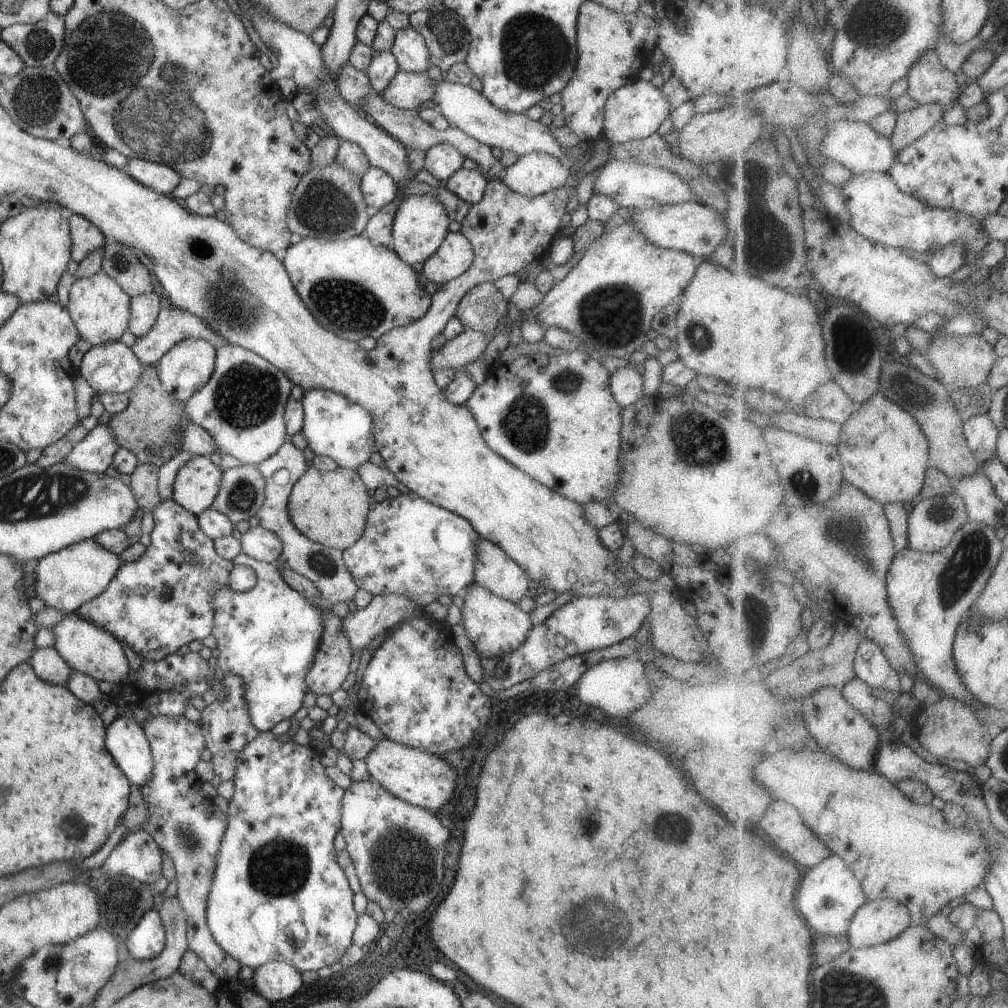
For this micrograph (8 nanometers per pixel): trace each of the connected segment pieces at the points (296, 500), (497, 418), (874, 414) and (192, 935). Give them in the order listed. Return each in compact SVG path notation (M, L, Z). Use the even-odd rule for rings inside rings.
M310 467L292 488L287 512L292 525L311 542L344 551L363 536L372 498L356 471L339 467L320 471Z
M575 349L570 353L563 353L560 354L560 356L541 353L523 355L516 358L512 364L506 365L500 363L493 365L488 369L487 375L484 384L477 386L477 390L470 396L470 399L464 405L472 412L477 426L482 432L484 441L487 442L489 448L492 448L498 455L507 459L513 466L526 472L529 476L532 476L536 481L554 490L556 494L575 501L580 505L592 501L604 503L612 499L621 470L618 460L621 456L621 429L623 424L621 413L623 409L612 397L610 388L611 376L598 359L591 357L586 351L581 349Z
M880 392L868 403L860 405L858 412L843 426L839 450L843 459L846 482L860 488L860 491L866 492L874 501L882 505L909 504L918 494L923 493L927 486L927 472L932 466L931 443L920 422L908 410Z
M155 717L143 727L149 741L154 777L151 784L141 789L142 797L149 809L148 821L140 827L152 836L155 844L167 852L176 867L179 899L187 916L187 942L189 950L208 966L220 982L239 980L241 965L224 953L214 941L207 926L207 897L209 896L216 858L227 828L227 814L221 812L203 794L203 783L195 774L195 767L201 761L207 748L203 731L188 718Z

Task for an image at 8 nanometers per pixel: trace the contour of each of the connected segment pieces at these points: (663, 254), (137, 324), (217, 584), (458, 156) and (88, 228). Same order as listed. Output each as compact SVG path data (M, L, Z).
M620 222L589 245L580 262L570 270L564 280L554 283L553 288L534 309L521 312L518 323L522 325L533 316L544 329L564 330L602 357L627 360L632 353L643 350L642 346L648 341L647 334L651 330L653 319L668 304L682 296L688 284L692 283L698 268L696 260L698 258L690 254L656 247L648 243L630 222Z
M154 292L131 298L129 331L135 337L142 337L152 328L158 317L160 308L160 297Z
M162 499L161 502L153 509L154 530L150 532L150 546L146 548L146 552L135 562L124 562L122 567L116 572L112 578L111 584L97 598L86 602L76 613L84 619L95 623L96 626L103 627L108 630L120 643L130 646L136 654L144 661L162 661L170 654L176 653L182 646L189 645L192 641L204 641L212 635L214 629L215 613L212 605L214 596L221 590L229 586L230 574L236 565L232 561L226 561L221 558L213 547L213 541L200 529L198 518L191 514L182 506L179 506L173 499Z
M441 143L427 151L425 168L438 181L447 180L461 170L465 157L454 147Z
M67 213L71 237L71 260L80 263L89 253L103 248L106 239L102 232L86 218Z

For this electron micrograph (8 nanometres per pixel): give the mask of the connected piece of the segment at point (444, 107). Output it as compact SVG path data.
M444 78L440 84L436 83L435 110L440 110L449 127L462 130L467 136L474 138L477 142L487 145L490 149L499 148L500 150L515 153L519 158L531 153L545 153L553 158L564 162L565 149L560 142L553 138L550 127L542 122L528 118L524 113L508 113L495 106L479 92L471 88L470 85L462 85L458 82L450 82Z

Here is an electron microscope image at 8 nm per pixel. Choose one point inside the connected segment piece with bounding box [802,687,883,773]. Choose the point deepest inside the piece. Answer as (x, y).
(841, 729)

